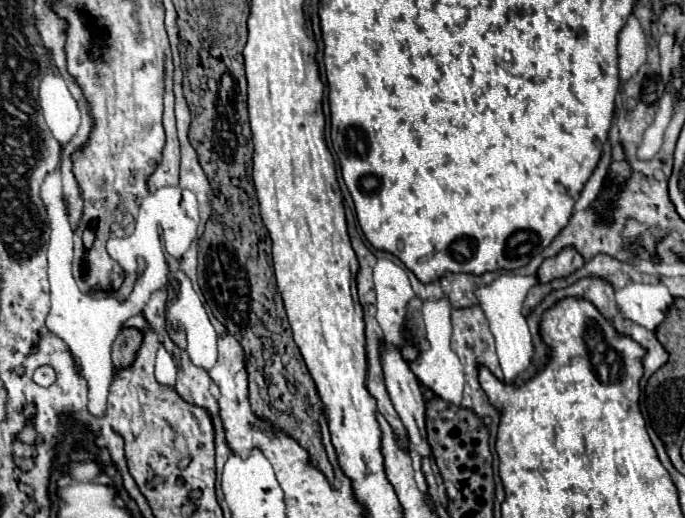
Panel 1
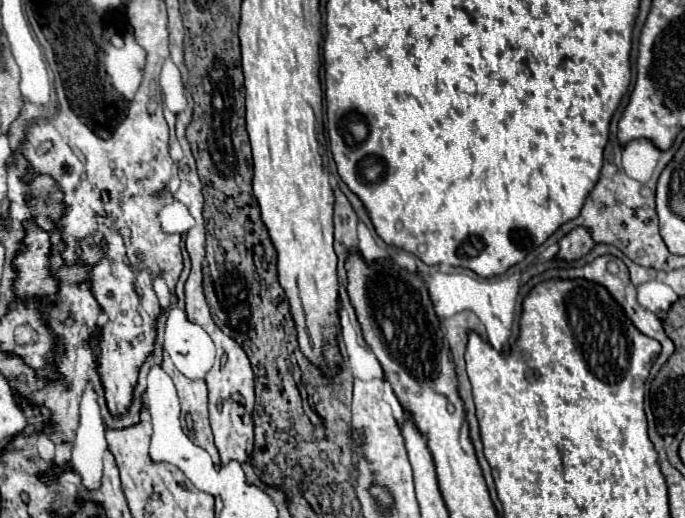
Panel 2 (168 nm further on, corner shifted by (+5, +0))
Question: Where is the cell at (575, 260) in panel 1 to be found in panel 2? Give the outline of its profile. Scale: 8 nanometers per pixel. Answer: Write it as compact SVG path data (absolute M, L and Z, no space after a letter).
M576 227L572 229L562 241L560 241L560 251L558 251L558 259L564 261L574 261L584 257L592 247L594 247L594 239L590 237L590 229L586 227Z

